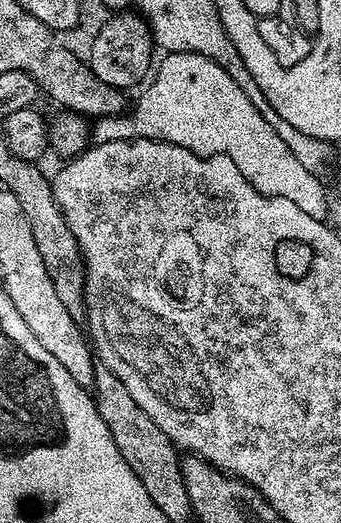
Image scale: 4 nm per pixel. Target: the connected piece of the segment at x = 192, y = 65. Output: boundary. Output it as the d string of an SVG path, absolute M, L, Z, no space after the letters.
M169 52L162 58L154 69L153 79L142 89L139 108L132 107L131 116L98 119L93 126L94 143L150 138L176 144L198 156L228 156L261 195L297 202L305 214L315 212L315 184L320 177L305 170L305 166L293 158L277 130L273 130L273 126L257 114L257 106L245 98L245 90L241 90L217 62L201 54Z

